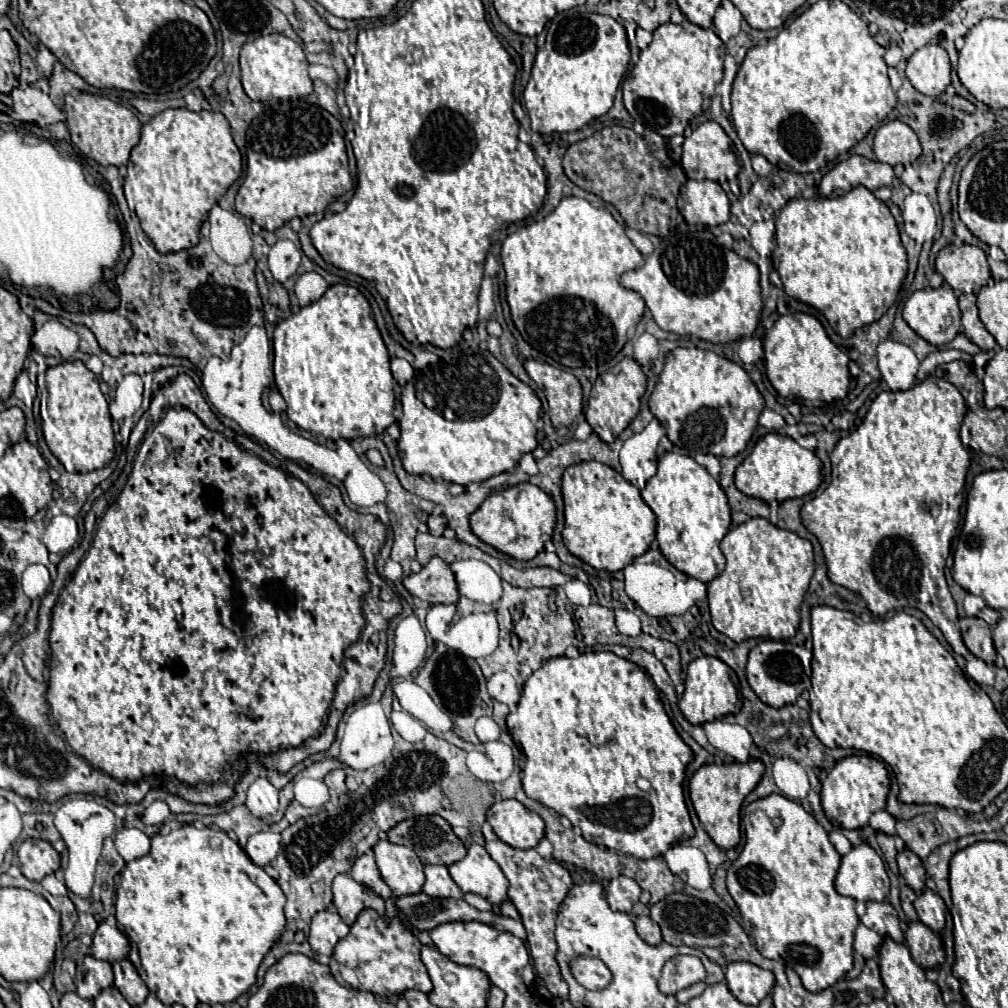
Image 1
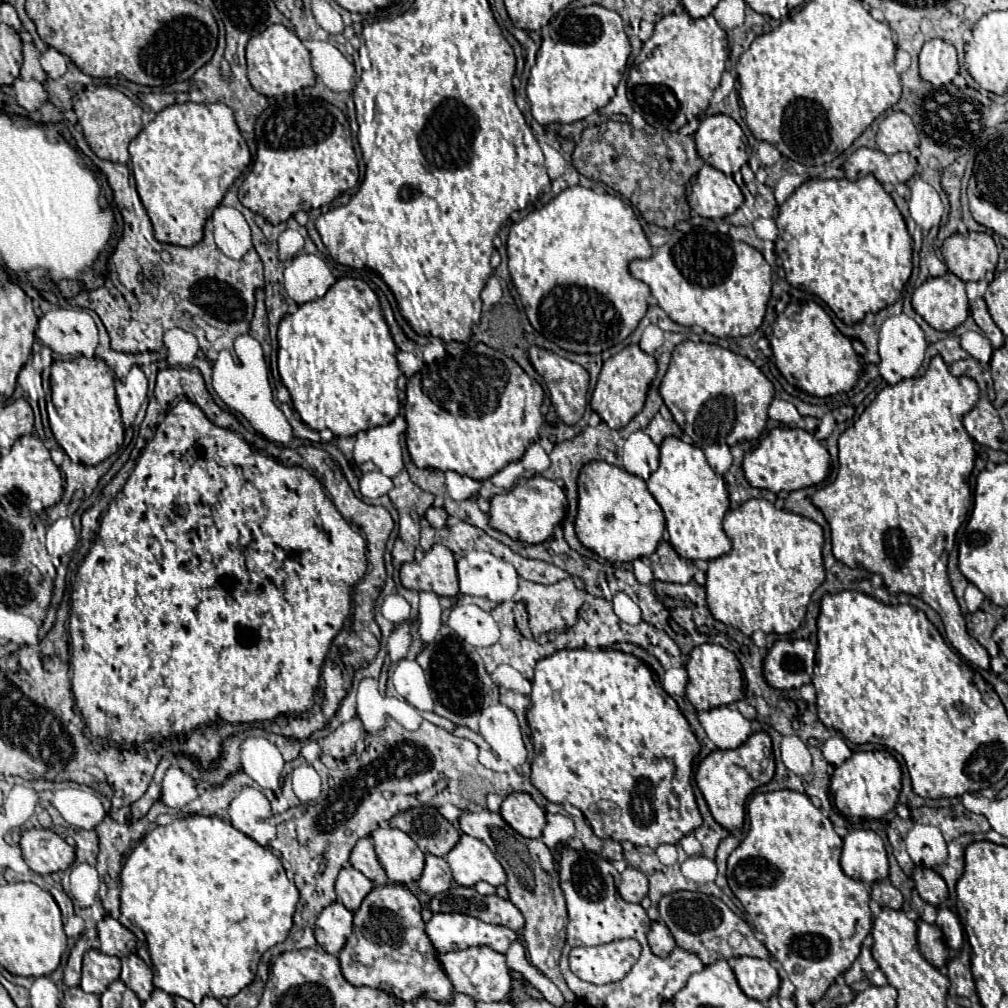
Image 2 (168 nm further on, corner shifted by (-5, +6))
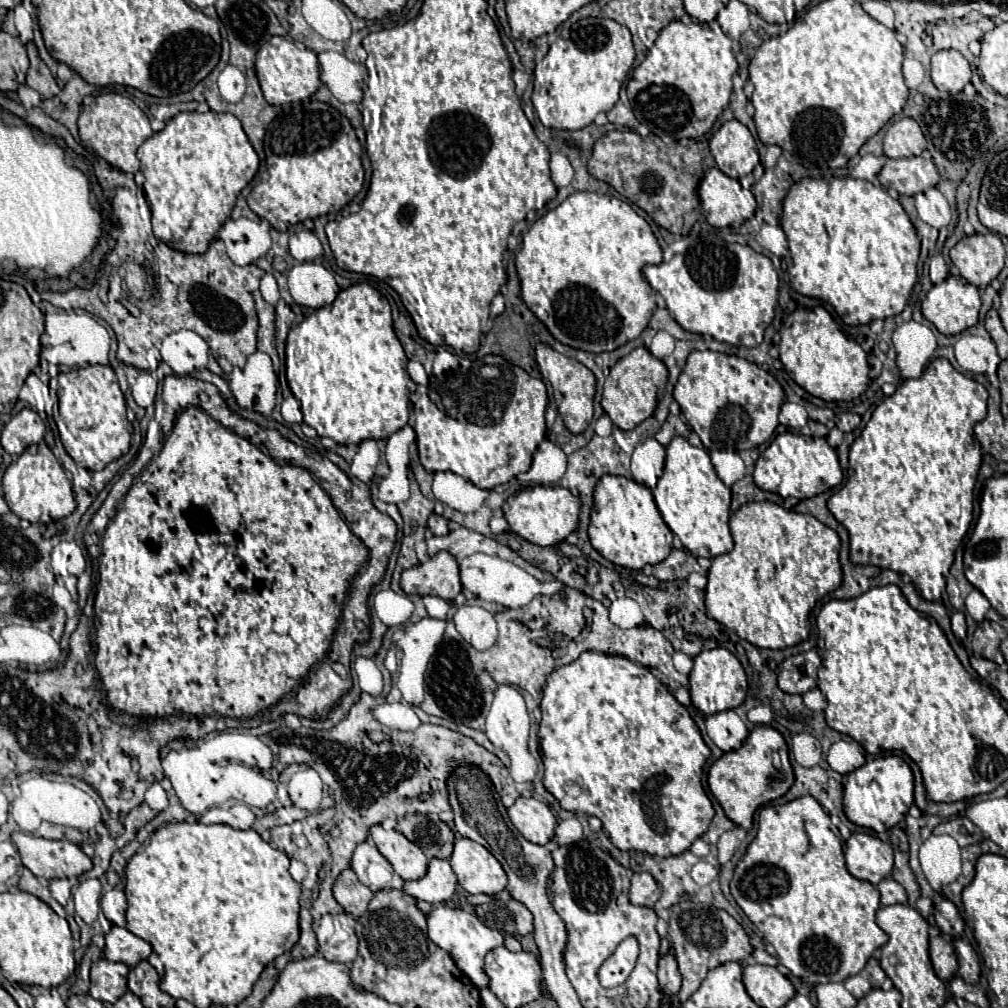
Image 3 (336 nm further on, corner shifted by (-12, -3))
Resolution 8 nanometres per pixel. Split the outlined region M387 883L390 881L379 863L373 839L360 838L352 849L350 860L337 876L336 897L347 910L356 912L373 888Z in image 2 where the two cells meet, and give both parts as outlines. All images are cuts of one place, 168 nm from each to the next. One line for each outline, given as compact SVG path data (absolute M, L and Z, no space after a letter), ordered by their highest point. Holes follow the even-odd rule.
M371 837L360 838L358 840L352 849L348 863L363 873L366 878L369 878L375 887L385 886L387 883L390 883L387 879L387 873L385 873L381 863L379 863Z
M346 863L341 868L335 882L337 900L351 912L357 911L363 899L373 888L376 888L373 882L359 870L350 866L350 863Z

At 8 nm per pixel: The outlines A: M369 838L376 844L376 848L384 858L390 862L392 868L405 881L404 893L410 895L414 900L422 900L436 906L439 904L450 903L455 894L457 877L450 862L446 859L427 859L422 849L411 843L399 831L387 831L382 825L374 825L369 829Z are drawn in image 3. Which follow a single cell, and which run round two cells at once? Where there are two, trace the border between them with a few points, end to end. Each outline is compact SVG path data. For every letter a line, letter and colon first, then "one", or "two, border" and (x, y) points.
A: two, border (429, 860), (425, 873), (422, 876), (405, 881)

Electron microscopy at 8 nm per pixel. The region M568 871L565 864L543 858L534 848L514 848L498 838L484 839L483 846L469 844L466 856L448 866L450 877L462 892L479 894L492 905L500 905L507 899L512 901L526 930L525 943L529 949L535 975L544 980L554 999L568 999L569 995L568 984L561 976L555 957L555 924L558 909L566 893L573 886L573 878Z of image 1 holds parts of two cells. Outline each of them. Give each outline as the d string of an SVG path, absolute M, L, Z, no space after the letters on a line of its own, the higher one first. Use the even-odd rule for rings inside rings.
M498 838L484 839L483 847L508 879L507 896L518 911L523 928L526 930L525 943L529 949L529 957L531 957L535 975L544 980L546 988L554 999L568 999L568 984L561 976L561 970L555 957L557 952L555 924L560 903L573 886L573 878L571 878L569 870L565 864L559 863L557 860L543 858L534 848L514 848Z
M469 844L466 856L450 864L448 872L462 892L479 894L492 905L508 899L508 879L480 844Z

